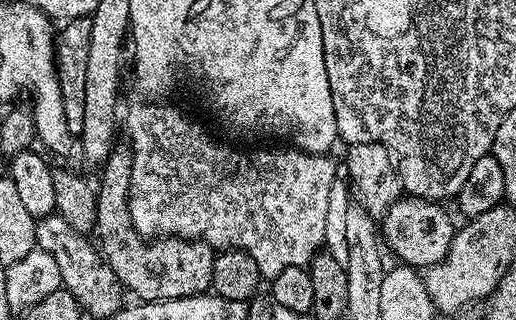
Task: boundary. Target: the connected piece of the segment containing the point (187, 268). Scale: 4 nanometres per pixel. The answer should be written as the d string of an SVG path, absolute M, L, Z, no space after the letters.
M116 146L111 149L109 158L101 166L103 177L97 180L97 218L95 219L94 235L99 236L101 255L107 264L117 274L119 283L128 293L137 296L140 301L167 300L189 298L201 295L211 288L213 278L213 262L217 255L216 249L203 240L182 240L180 236L160 236L158 238L144 238L133 226L133 218L129 214L129 198L131 192L131 167L133 158L130 147Z

